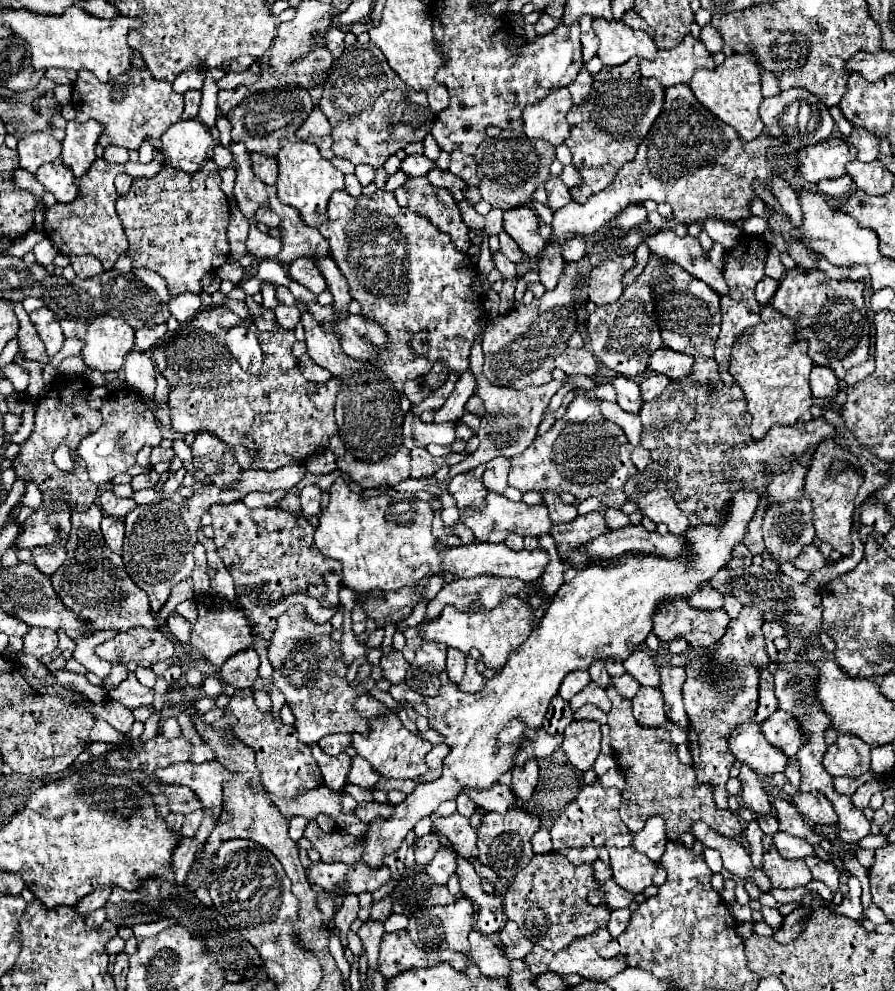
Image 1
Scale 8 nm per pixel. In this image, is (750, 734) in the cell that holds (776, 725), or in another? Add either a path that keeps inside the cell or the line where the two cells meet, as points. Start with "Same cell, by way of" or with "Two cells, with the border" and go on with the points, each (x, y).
Two cells, with the border (760, 724), (760, 729), (763, 731), (767, 742), (776, 746), (776, 749), (782, 750), (791, 758)

